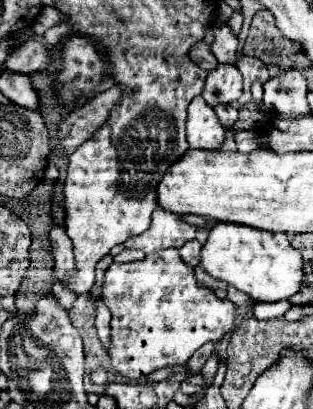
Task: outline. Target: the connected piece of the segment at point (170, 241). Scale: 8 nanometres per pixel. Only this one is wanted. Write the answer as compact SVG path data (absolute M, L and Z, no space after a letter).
M157 207L153 211L151 227L145 233L127 239L123 245L125 249L141 249L143 253L161 251L167 247L179 249L183 243L195 239L195 231L197 227L185 223L177 213Z

